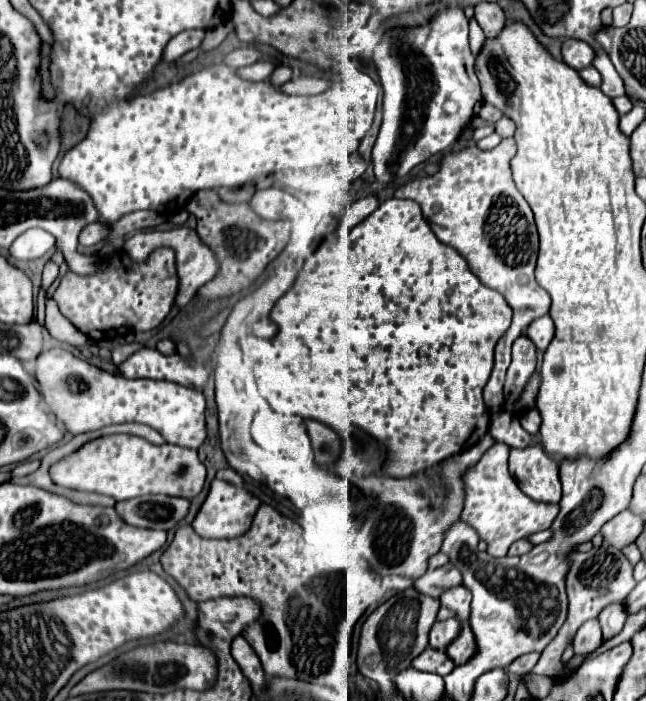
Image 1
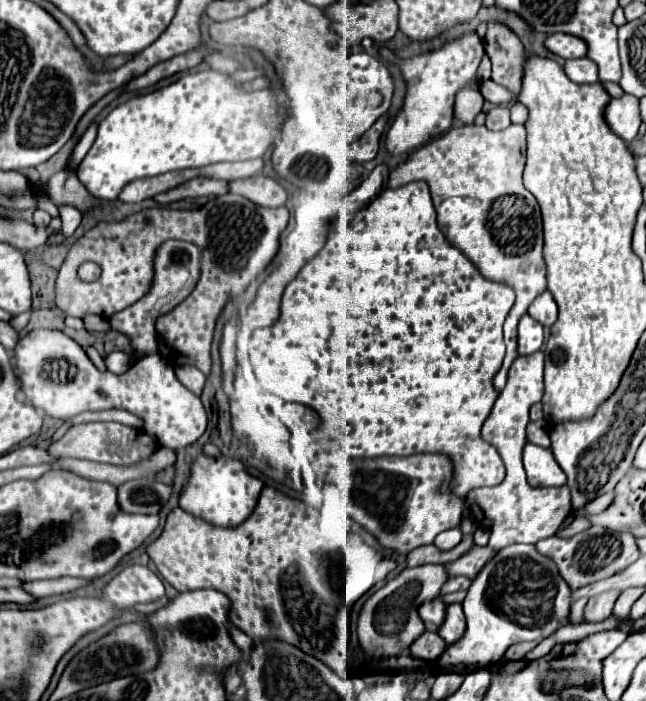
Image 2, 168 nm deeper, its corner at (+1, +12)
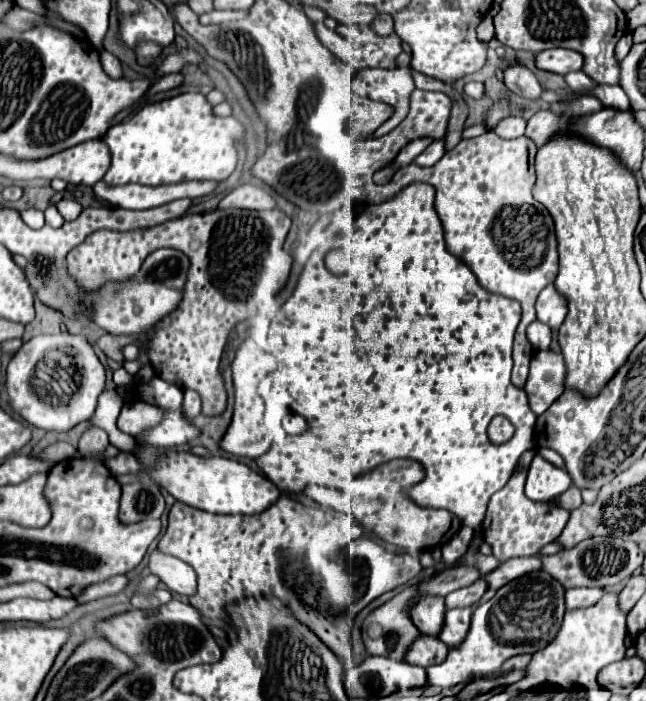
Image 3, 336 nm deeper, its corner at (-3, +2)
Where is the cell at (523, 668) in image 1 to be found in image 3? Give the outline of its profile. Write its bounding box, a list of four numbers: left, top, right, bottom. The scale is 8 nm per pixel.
[502,654,532,672]

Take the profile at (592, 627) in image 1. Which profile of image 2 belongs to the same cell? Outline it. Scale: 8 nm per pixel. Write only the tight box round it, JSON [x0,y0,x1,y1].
[584,592,620,622]

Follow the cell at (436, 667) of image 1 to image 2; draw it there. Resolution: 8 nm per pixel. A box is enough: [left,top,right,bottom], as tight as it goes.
[410,630,446,662]

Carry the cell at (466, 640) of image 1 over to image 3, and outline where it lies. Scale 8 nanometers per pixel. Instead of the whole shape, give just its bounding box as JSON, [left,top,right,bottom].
[440,608,472,648]

